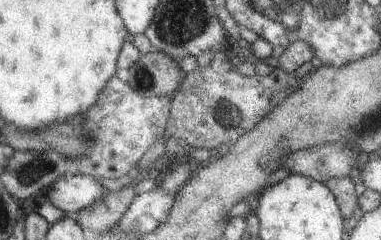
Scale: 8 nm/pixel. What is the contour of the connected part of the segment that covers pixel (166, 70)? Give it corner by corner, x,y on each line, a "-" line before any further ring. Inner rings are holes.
153,51
143,54
142,59
130,69
128,83
143,96
164,97
178,92
186,75
181,61
171,54

